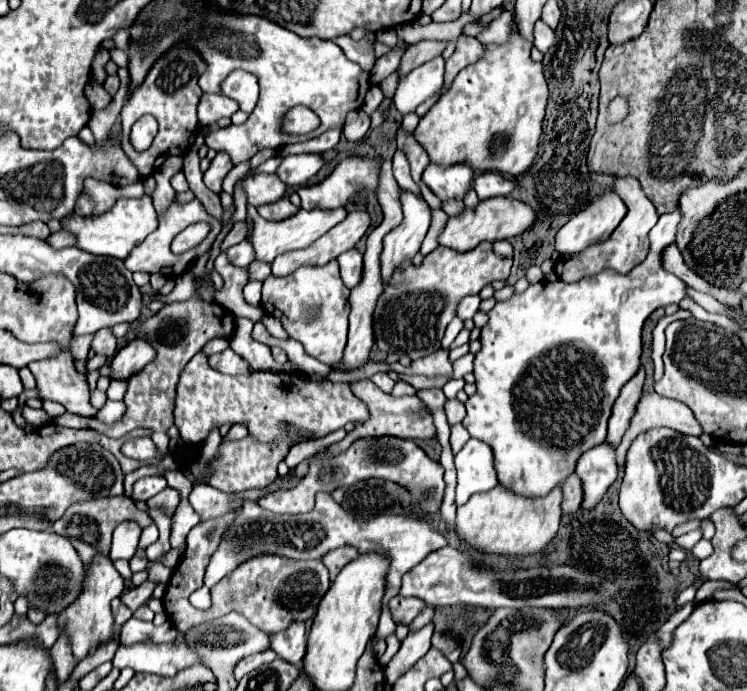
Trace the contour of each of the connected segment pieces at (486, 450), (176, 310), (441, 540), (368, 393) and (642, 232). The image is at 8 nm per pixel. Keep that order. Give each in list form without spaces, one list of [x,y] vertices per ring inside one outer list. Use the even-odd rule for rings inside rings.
[[[471,438],[455,454],[457,466],[457,506],[465,504],[473,494],[491,490],[499,480],[493,464],[493,450],[483,440]]]
[[[197,282],[195,294],[189,300],[169,302],[155,316],[139,322],[135,338],[147,340],[155,348],[157,356],[141,372],[131,376],[129,388],[127,388],[125,398],[123,398],[127,404],[127,412],[125,412],[121,422],[107,428],[107,426],[99,424],[95,418],[83,418],[83,416],[75,416],[69,412],[55,418],[55,422],[63,424],[63,426],[73,426],[73,428],[85,428],[87,426],[87,428],[105,432],[111,438],[121,438],[135,428],[147,428],[153,432],[151,440],[157,444],[157,448],[163,452],[163,456],[169,456],[169,452],[167,452],[167,444],[169,444],[167,430],[173,426],[173,398],[175,398],[175,386],[177,386],[181,370],[211,338],[221,338],[221,336],[225,340],[233,338],[231,312],[227,312],[227,308],[219,306],[217,302],[203,300],[199,288],[201,288],[201,282]]]
[[[319,494],[317,506],[311,512],[297,514],[297,516],[275,516],[273,512],[263,512],[263,508],[245,500],[241,514],[235,518],[231,528],[223,534],[219,550],[211,556],[205,582],[207,586],[217,584],[239,562],[251,556],[257,556],[257,552],[275,552],[279,556],[287,556],[293,560],[315,560],[323,556],[323,552],[329,552],[331,548],[339,548],[343,544],[353,544],[359,552],[371,552],[371,550],[385,552],[391,558],[391,568],[387,576],[387,596],[383,598],[383,614],[377,628],[377,636],[387,638],[395,632],[395,622],[391,620],[385,606],[387,606],[387,600],[391,600],[395,592],[399,592],[401,576],[413,566],[417,566],[431,552],[445,548],[447,538],[439,530],[435,530],[425,518],[415,518],[405,514],[379,514],[367,520],[357,518],[351,512],[343,510],[329,494]]]
[[[359,380],[359,382],[351,384],[351,390],[359,400],[363,400],[367,404],[371,416],[367,422],[361,424],[361,428],[355,428],[353,432],[349,432],[345,436],[345,440],[349,444],[357,438],[373,438],[373,436],[399,436],[399,438],[411,438],[411,440],[435,436],[433,416],[427,412],[427,406],[423,404],[423,400],[419,400],[417,394],[393,398],[393,396],[381,392],[379,388],[375,388],[375,384],[371,384],[371,380]]]
[[[615,178],[615,190],[621,196],[621,200],[627,204],[627,210],[629,210],[627,216],[621,220],[621,224],[615,228],[615,232],[603,244],[593,244],[591,248],[587,248],[587,252],[579,252],[579,256],[561,256],[561,260],[557,260],[555,274],[563,282],[579,282],[581,278],[595,276],[605,268],[615,270],[617,274],[627,274],[637,264],[641,264],[645,260],[645,256],[649,252],[647,234],[655,226],[659,214],[655,212],[655,206],[643,194],[643,190],[641,190],[641,186],[639,186],[639,182],[635,178]]]

